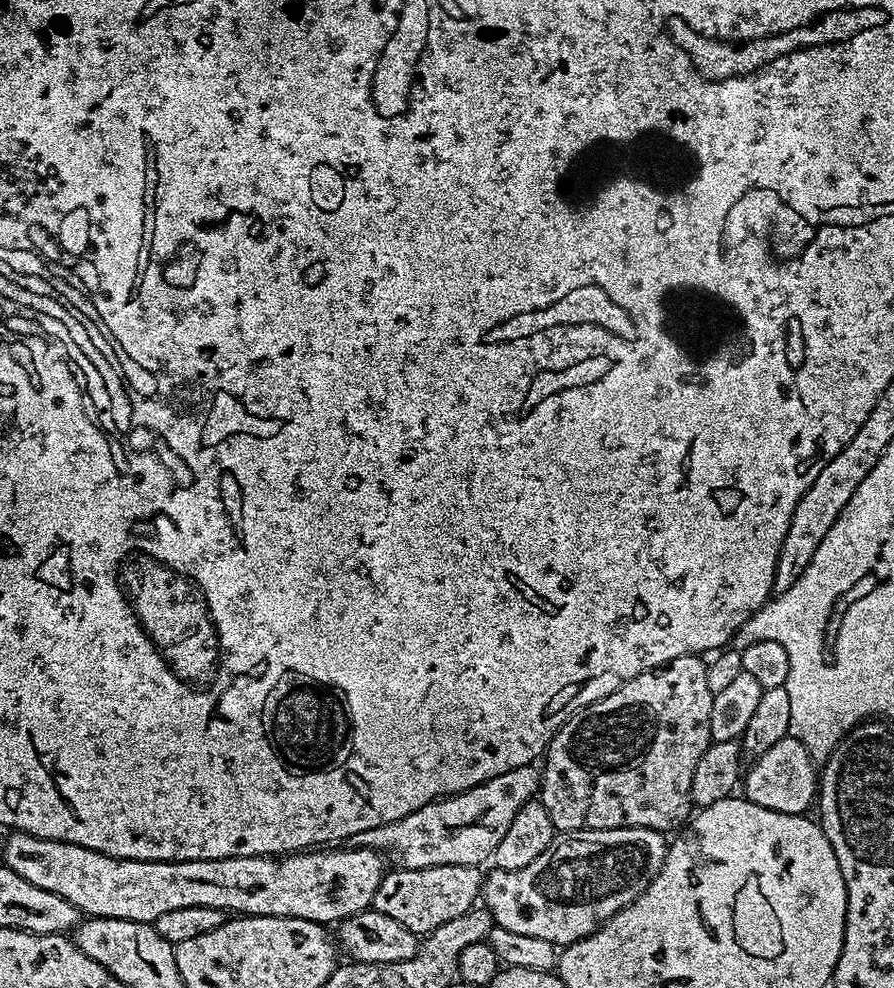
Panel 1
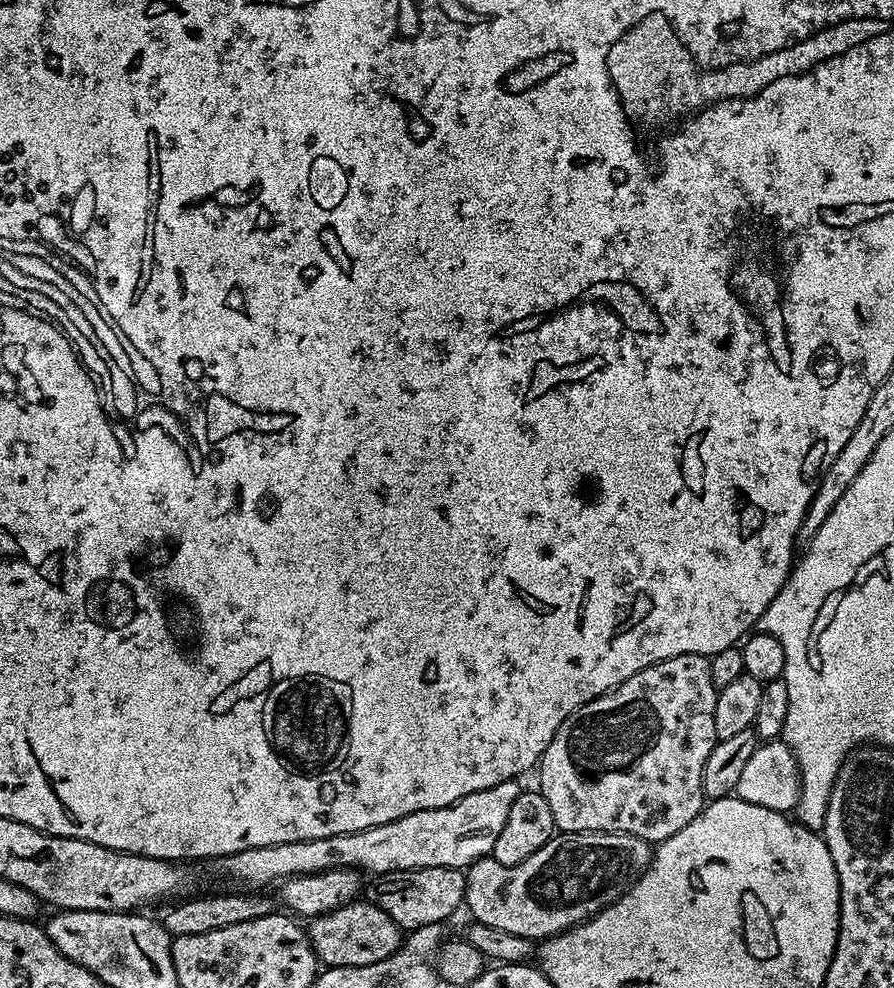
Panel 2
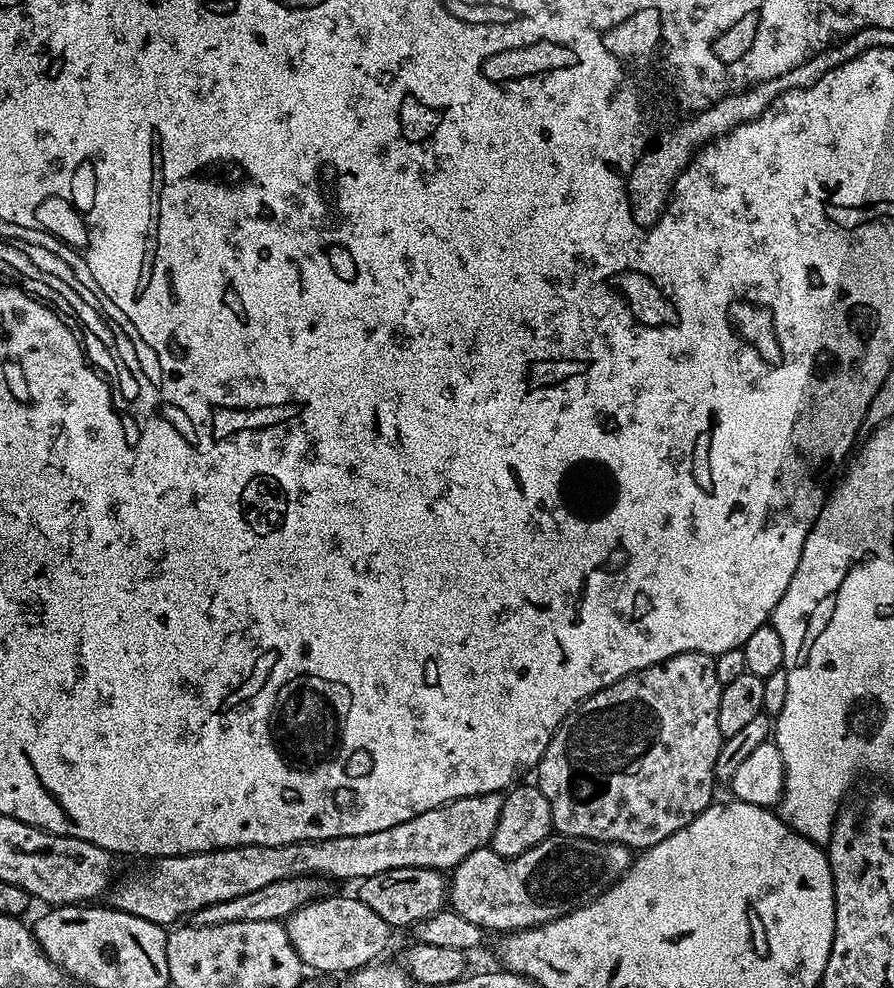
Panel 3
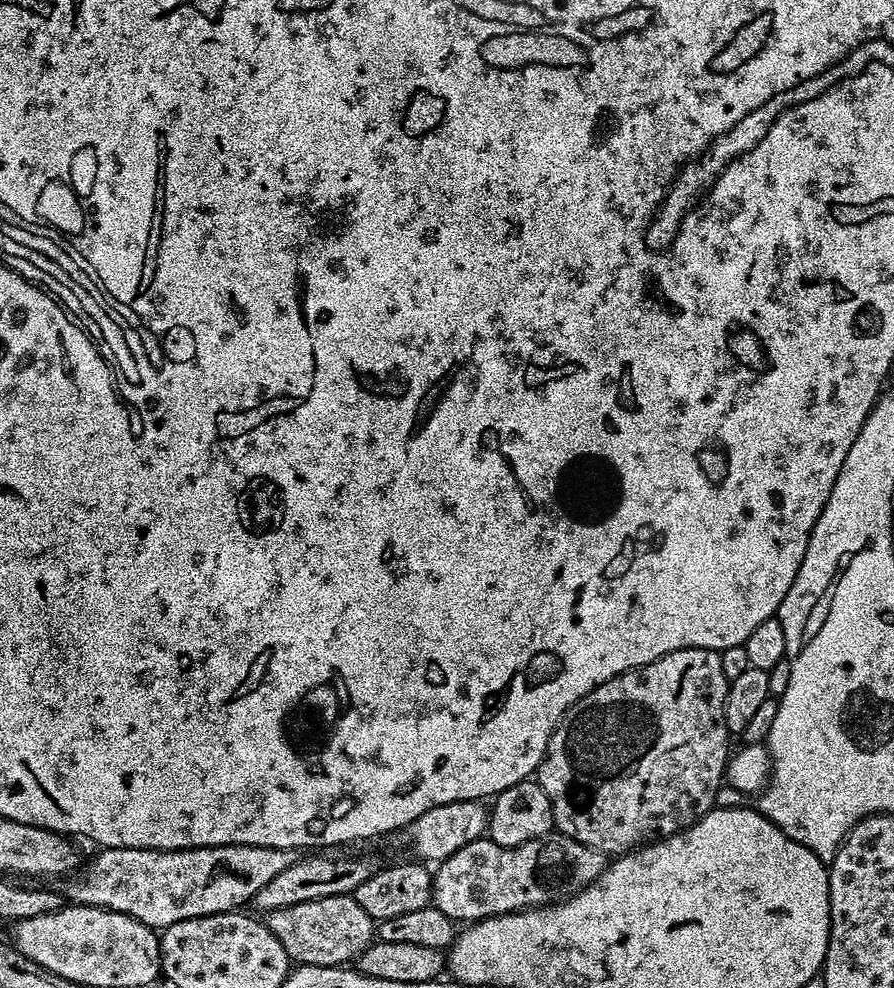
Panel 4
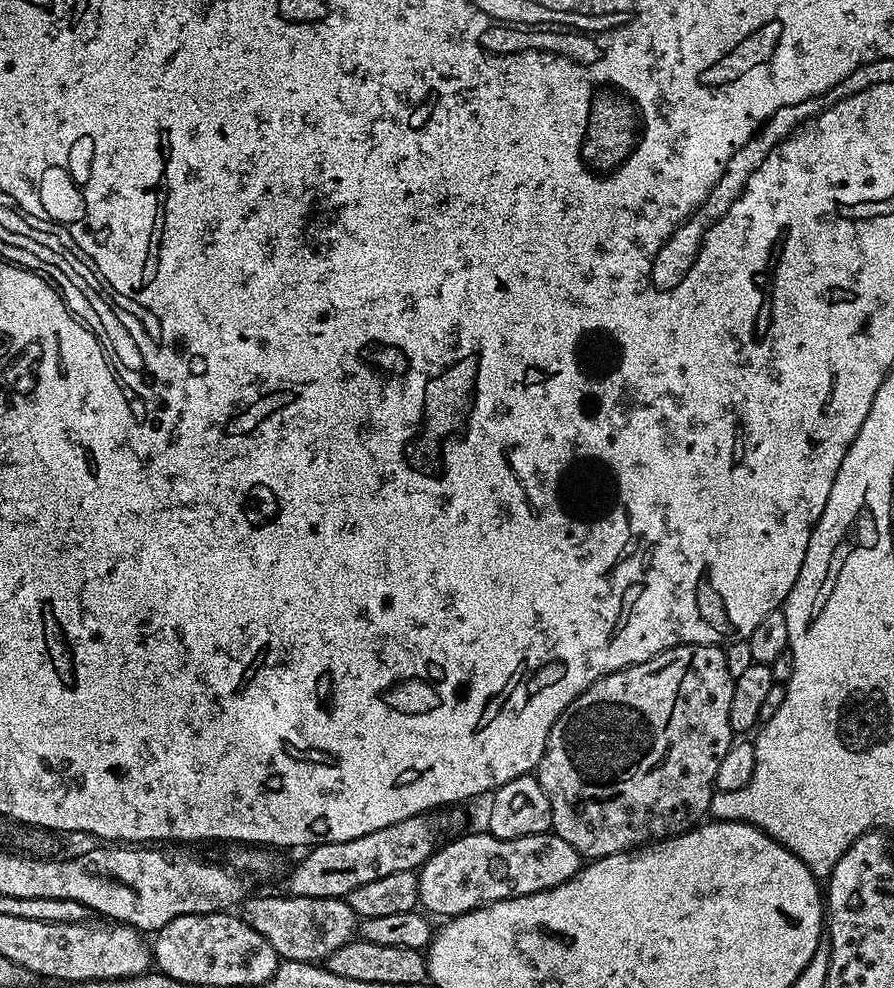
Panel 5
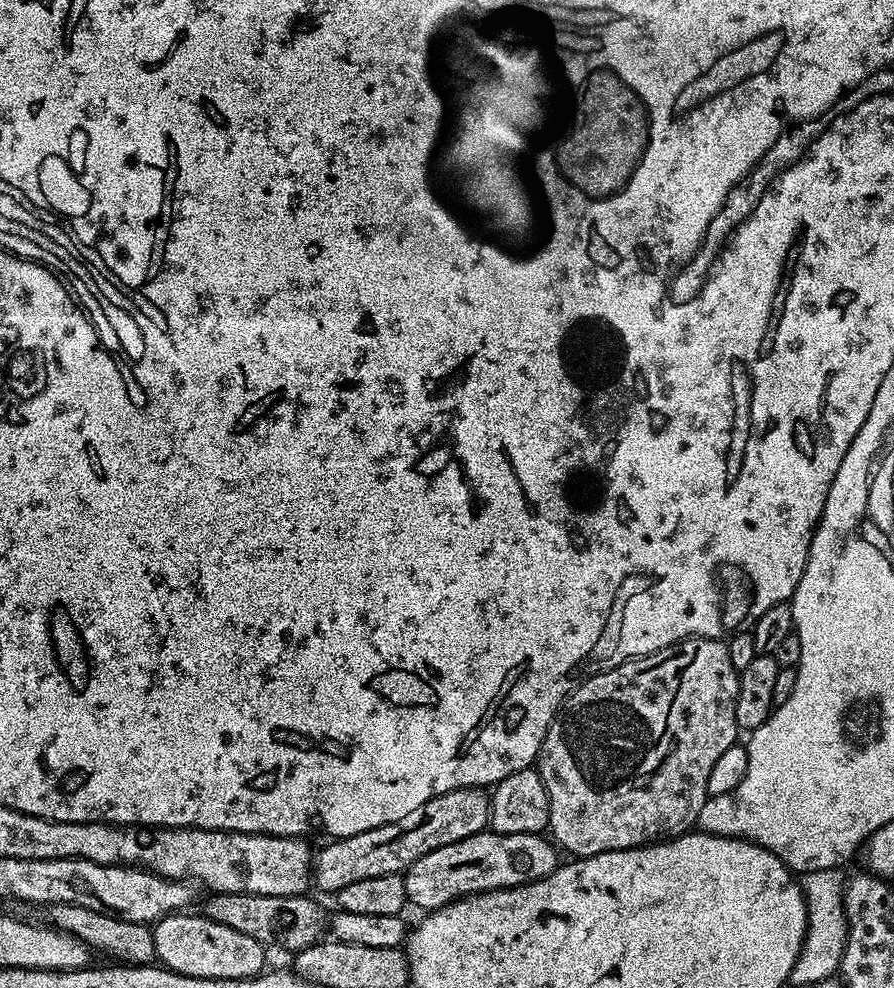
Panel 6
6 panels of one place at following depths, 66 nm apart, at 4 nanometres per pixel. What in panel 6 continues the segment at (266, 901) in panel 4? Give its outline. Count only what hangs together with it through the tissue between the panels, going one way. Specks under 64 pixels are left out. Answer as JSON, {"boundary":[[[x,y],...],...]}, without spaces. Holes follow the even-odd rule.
{"boundary":[[[459,788],[422,802],[418,810],[410,810],[398,822],[378,826],[374,830],[362,830],[362,834],[333,839],[314,856],[314,884],[322,891],[335,894],[342,886],[362,882],[362,878],[382,878],[382,874],[403,874],[422,854],[438,850],[438,846],[450,846],[450,842],[462,842],[474,834],[485,831],[490,824],[490,796],[482,788]]]}

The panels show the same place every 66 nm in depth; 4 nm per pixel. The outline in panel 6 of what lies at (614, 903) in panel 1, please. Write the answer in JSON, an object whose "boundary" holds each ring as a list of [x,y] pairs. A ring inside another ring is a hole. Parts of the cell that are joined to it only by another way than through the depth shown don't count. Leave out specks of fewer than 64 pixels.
{"boundary":[[[485,830],[462,842],[450,842],[450,846],[438,846],[430,854],[422,854],[403,872],[404,885],[408,895],[408,904],[431,910],[453,904],[464,896],[476,896],[479,892],[493,892],[503,888],[517,888],[531,880],[540,880],[549,876],[556,867],[555,843],[544,841],[543,835],[502,834]]]}

